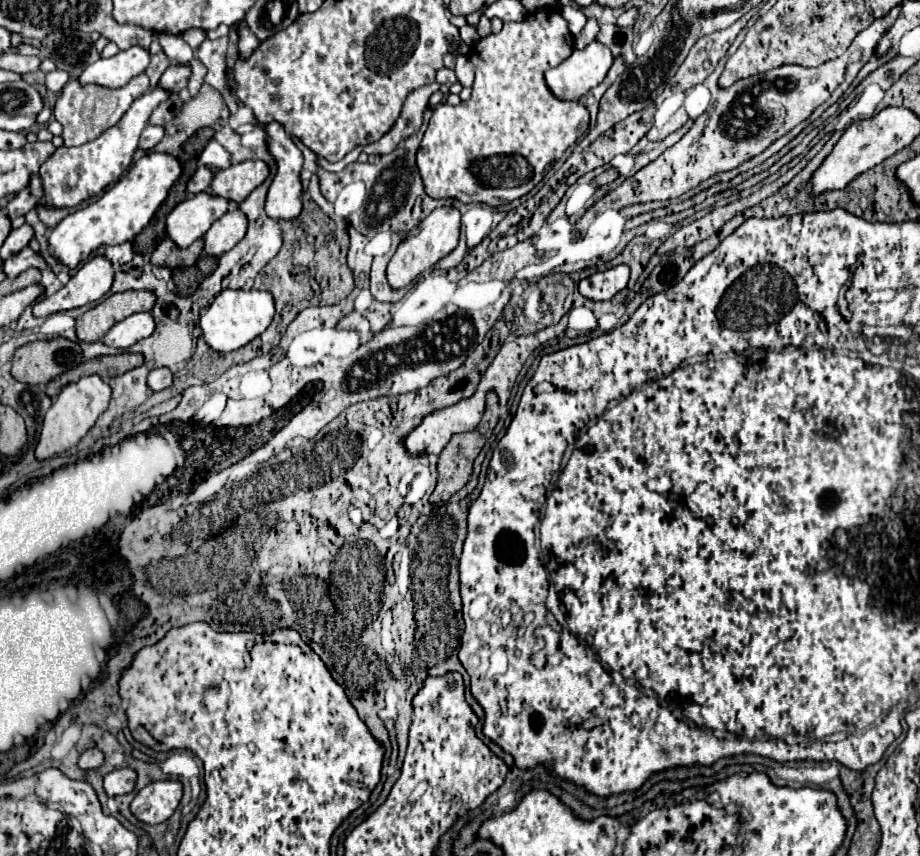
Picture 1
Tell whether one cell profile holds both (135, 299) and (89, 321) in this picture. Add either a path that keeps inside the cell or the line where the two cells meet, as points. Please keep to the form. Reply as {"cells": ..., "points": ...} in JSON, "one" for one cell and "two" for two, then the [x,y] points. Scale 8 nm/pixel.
{"cells":"one","points":[[111,311]]}

